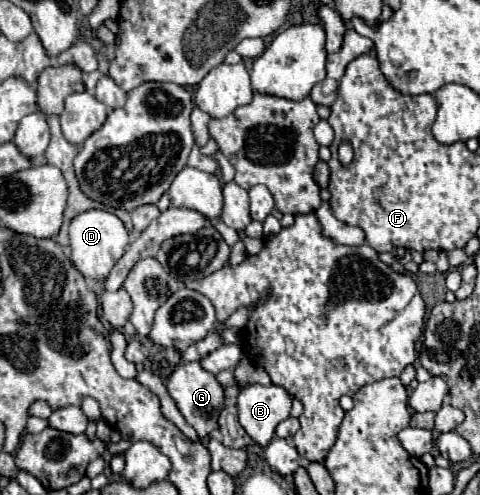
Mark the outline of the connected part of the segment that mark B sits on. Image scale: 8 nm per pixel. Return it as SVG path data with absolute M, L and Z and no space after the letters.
M248 384L240 390L236 402L242 428L262 448L268 446L268 442L272 440L274 428L290 416L290 406L290 394L276 384Z

